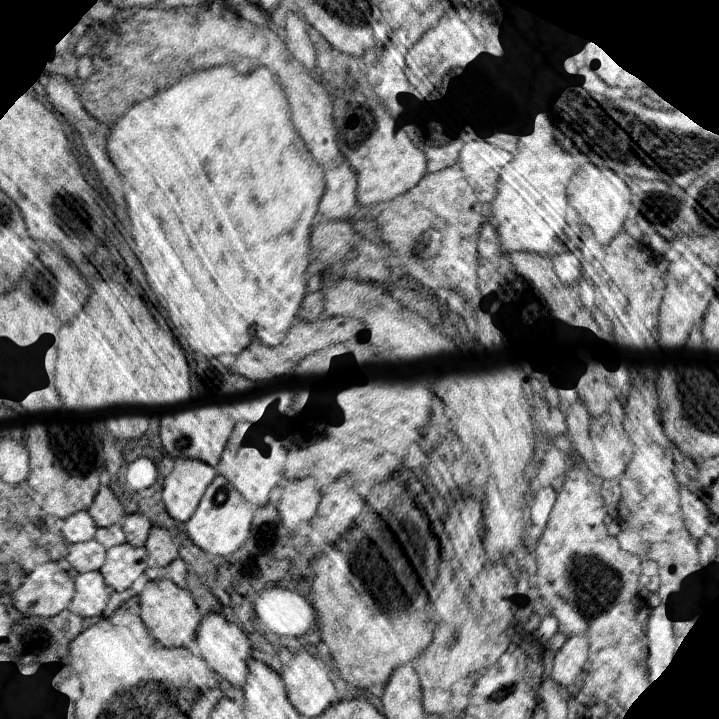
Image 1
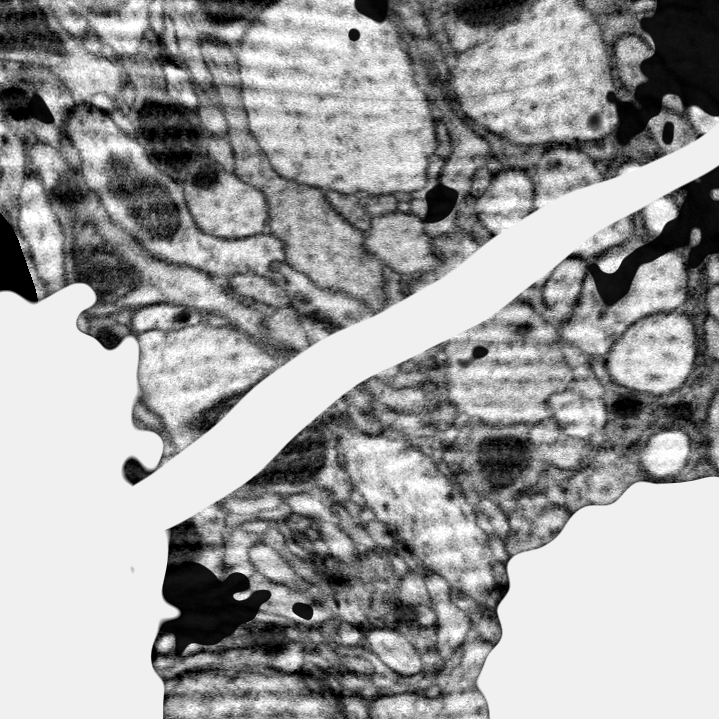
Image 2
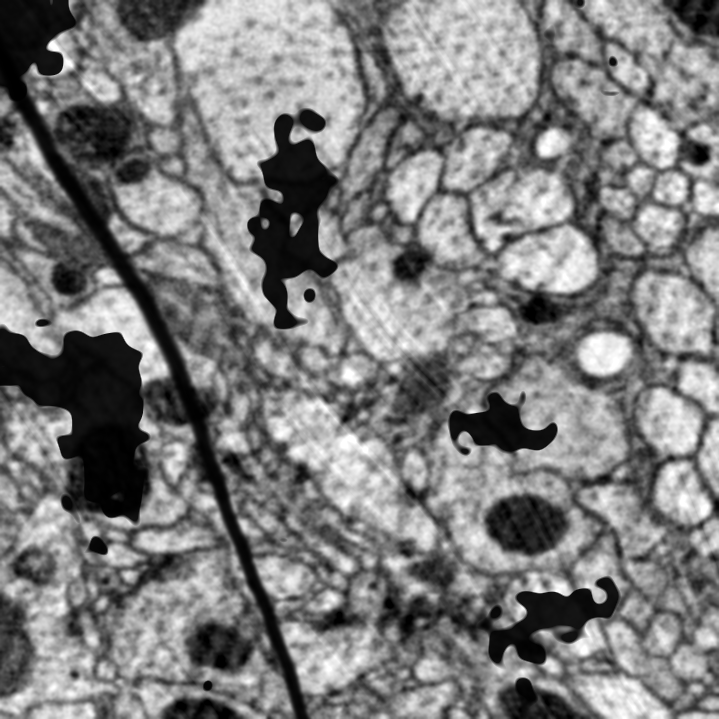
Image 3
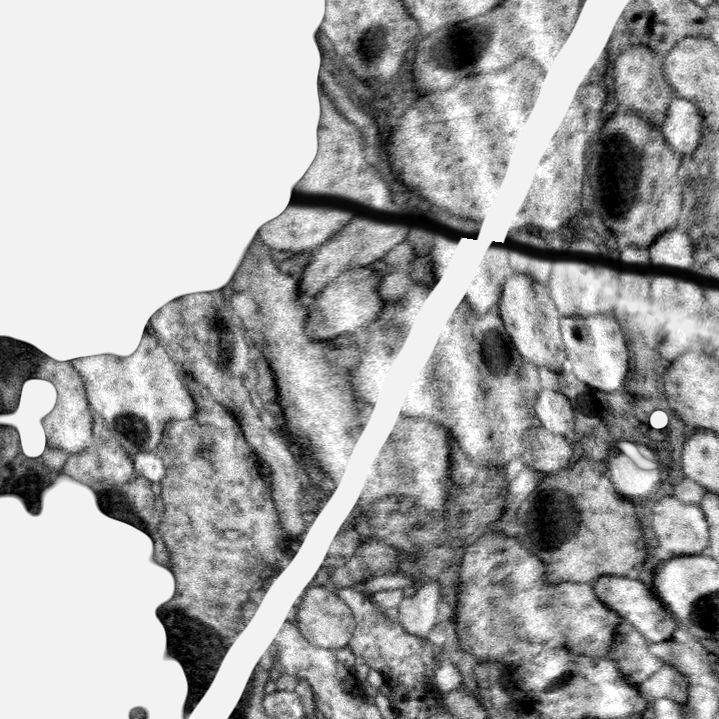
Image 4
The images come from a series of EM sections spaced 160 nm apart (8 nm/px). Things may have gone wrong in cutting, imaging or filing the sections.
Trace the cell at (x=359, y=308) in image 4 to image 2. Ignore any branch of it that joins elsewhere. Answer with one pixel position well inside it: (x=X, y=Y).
(x=400, y=244)

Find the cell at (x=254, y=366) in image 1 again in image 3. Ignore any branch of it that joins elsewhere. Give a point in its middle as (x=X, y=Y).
(x=367, y=160)

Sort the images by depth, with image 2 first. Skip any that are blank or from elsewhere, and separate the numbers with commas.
2, 3, 4, 1

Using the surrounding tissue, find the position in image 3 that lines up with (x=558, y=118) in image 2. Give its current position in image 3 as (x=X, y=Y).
(x=490, y=77)

